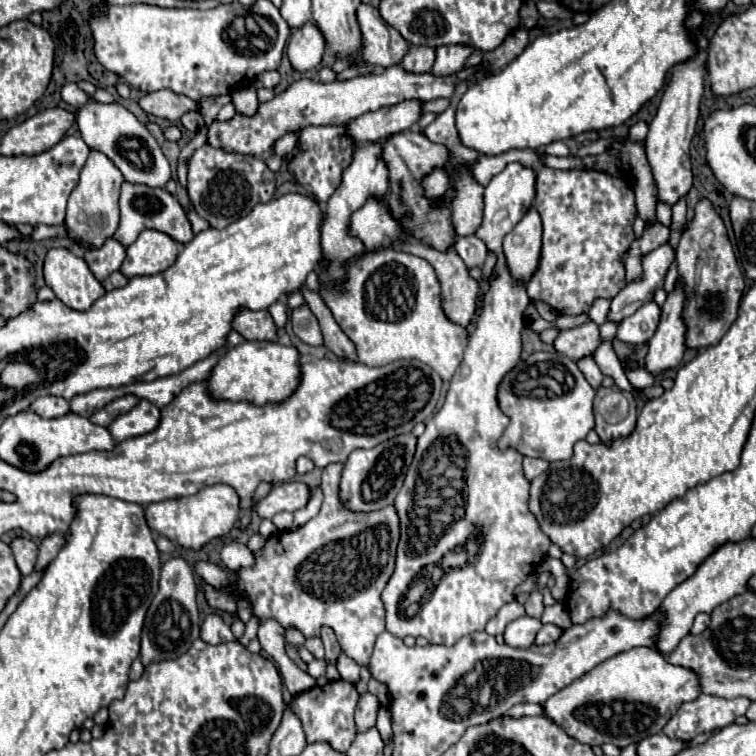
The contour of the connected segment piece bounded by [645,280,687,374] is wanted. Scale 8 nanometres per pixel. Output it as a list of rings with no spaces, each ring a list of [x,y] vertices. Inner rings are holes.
[[[679,280],[675,282],[673,292],[667,294],[663,304],[661,322],[649,340],[649,352],[645,360],[645,368],[651,374],[659,374],[667,368],[679,366],[683,352],[685,352],[685,334],[687,322],[683,318],[683,304],[685,304],[685,284]]]

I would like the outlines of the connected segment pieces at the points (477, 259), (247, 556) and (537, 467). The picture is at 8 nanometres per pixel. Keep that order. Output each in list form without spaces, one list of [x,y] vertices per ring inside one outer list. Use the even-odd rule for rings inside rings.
[[[465,236],[465,238],[457,238],[453,248],[457,250],[457,254],[463,258],[467,268],[473,266],[483,266],[485,256],[487,256],[487,246],[481,238],[475,236]]]
[[[231,542],[221,550],[221,560],[227,568],[231,570],[239,570],[239,568],[247,568],[247,566],[255,566],[255,556],[253,552],[245,546],[245,544],[237,544]]]
[[[525,458],[525,460],[523,460],[523,470],[525,470],[525,478],[527,478],[527,480],[537,478],[537,476],[543,474],[547,468],[549,468],[549,462],[547,462],[547,460],[541,460],[541,458]]]

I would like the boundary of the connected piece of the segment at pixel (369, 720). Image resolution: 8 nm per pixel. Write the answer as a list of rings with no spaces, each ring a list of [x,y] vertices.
[[[363,692],[363,694],[359,696],[357,710],[355,710],[357,732],[365,732],[367,728],[375,726],[377,710],[379,710],[379,700],[377,700],[377,696],[371,694],[371,692]]]

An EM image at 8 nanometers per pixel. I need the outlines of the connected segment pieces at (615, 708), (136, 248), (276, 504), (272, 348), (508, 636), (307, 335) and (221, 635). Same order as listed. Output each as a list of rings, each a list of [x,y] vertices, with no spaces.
[[[639,646],[621,652],[605,660],[603,664],[595,666],[583,678],[575,680],[567,688],[553,694],[543,706],[545,706],[545,714],[553,718],[569,736],[577,738],[579,742],[589,746],[601,746],[605,742],[611,742],[619,748],[625,748],[633,742],[649,738],[651,734],[659,734],[663,726],[669,722],[669,718],[679,710],[679,706],[685,702],[693,702],[699,694],[701,694],[699,676],[693,670],[667,662],[667,656],[657,648]]]
[[[143,230],[127,248],[127,258],[121,266],[121,272],[127,278],[159,274],[175,262],[177,254],[179,248],[173,238],[157,230]]]
[[[283,482],[279,486],[273,486],[271,492],[259,500],[253,510],[261,518],[273,518],[277,512],[295,512],[303,506],[307,506],[311,498],[311,488],[303,482]]]
[[[243,342],[227,350],[223,358],[215,364],[215,370],[207,376],[207,390],[215,394],[215,398],[223,398],[229,402],[249,400],[253,404],[265,402],[281,402],[293,394],[299,382],[299,352],[293,346],[283,346],[279,342]]]
[[[531,616],[517,618],[505,628],[505,644],[513,648],[529,648],[535,642],[535,636],[541,626],[543,624],[539,618],[531,618]]]
[[[301,306],[297,310],[291,312],[291,324],[293,324],[293,332],[311,346],[321,346],[323,344],[323,334],[319,330],[317,318],[311,314],[311,310],[307,306]]]
[[[207,614],[203,624],[201,624],[201,640],[207,644],[221,644],[221,642],[231,642],[235,640],[231,626],[225,624],[221,614]]]

